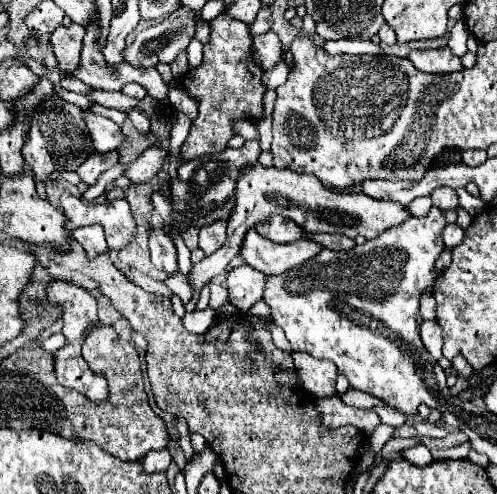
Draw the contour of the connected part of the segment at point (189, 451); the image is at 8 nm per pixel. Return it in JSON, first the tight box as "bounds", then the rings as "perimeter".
{"bounds":[176,418,196,462],"perimeter":[[[178,418],[178,420],[176,420],[176,428],[178,428],[178,432],[180,432],[180,446],[182,446],[184,454],[186,454],[186,460],[190,462],[190,460],[194,460],[196,452],[194,452],[192,444],[190,444],[190,434],[188,434],[188,426],[184,426],[184,422],[182,422],[180,418]]]}

